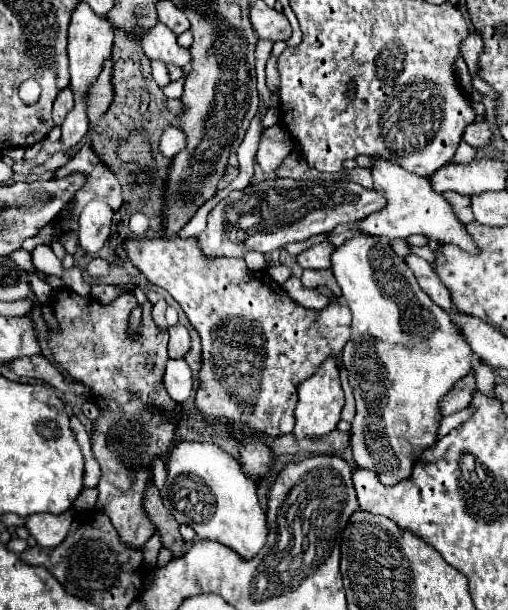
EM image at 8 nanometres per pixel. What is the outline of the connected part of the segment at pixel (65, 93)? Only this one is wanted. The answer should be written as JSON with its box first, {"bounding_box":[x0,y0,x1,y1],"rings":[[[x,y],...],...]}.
{"bounding_box":[53,88,73,126],"rings":[[[65,88],[59,92],[55,104],[53,104],[53,122],[55,126],[63,124],[63,118],[67,116],[67,112],[73,110],[73,92],[71,88]]]}

